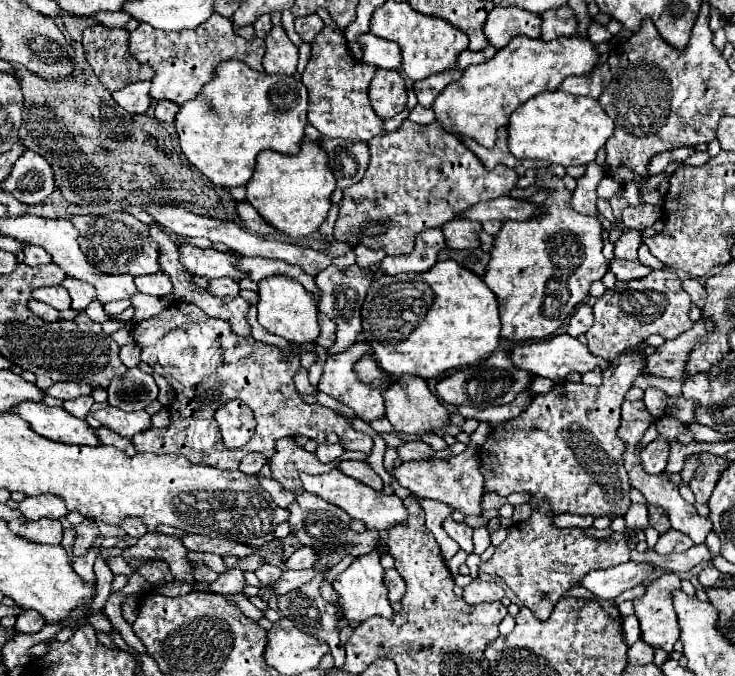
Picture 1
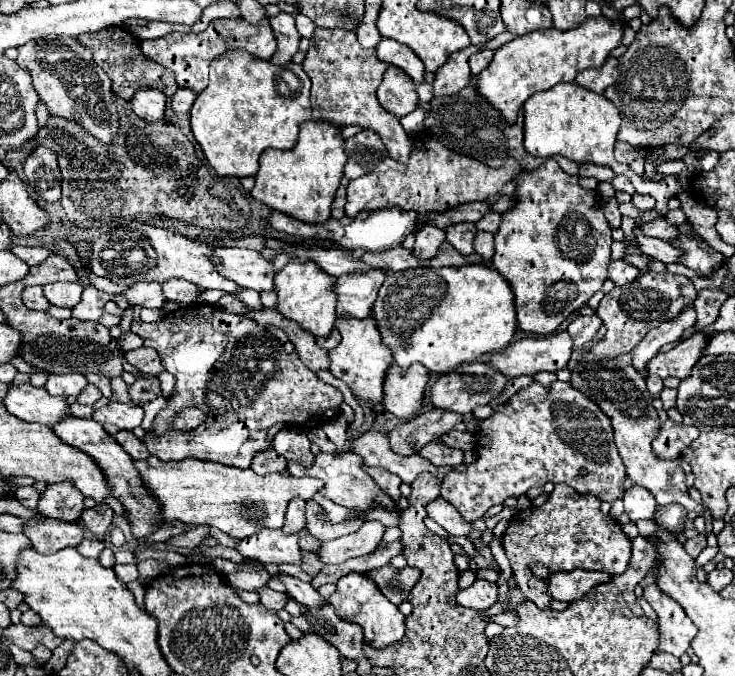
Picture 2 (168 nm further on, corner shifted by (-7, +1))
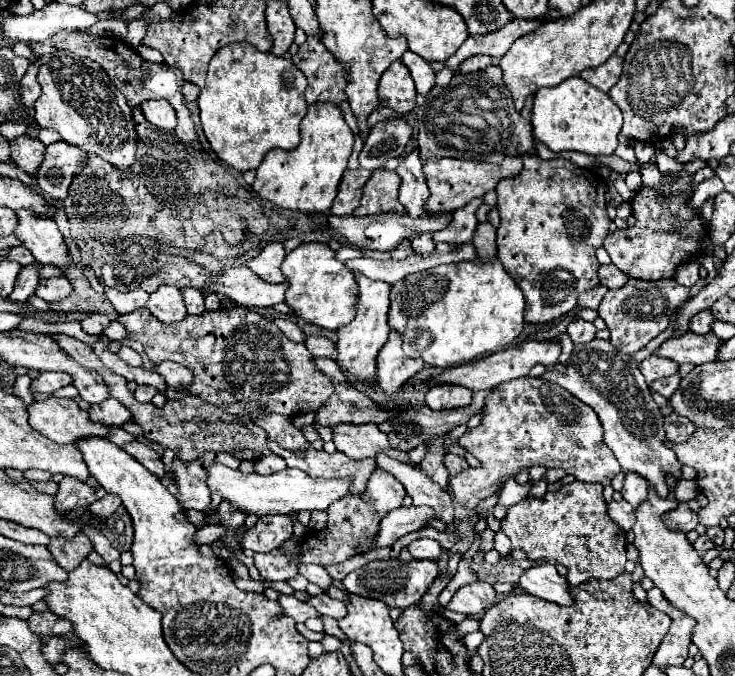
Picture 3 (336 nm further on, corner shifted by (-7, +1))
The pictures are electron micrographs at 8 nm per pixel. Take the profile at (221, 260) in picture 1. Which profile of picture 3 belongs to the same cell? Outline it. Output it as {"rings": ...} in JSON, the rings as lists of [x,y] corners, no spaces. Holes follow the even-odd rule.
{"rings":[[[269,243],[265,245],[265,249],[255,257],[251,259],[247,265],[249,269],[263,281],[267,283],[283,283],[285,277],[283,273],[279,271],[281,267],[281,261],[285,259],[285,249],[281,243]]]}

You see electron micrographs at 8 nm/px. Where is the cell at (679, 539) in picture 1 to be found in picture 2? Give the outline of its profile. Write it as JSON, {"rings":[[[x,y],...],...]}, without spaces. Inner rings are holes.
{"rings":[[[697,535],[697,537],[693,537],[693,539],[687,539],[687,543],[685,543],[685,551],[687,551],[693,559],[697,559],[697,555],[699,555],[705,547],[707,547],[705,535]]]}

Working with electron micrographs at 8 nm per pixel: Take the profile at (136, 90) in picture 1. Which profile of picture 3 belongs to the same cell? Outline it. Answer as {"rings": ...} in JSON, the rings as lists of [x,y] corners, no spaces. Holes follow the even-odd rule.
{"rings":[[[145,101],[141,103],[141,111],[153,127],[159,127],[163,131],[173,131],[177,125],[175,109],[167,101]]]}

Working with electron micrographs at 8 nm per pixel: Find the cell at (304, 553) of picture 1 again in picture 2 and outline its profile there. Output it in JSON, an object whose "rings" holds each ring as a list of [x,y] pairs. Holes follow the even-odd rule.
{"rings":[[[365,521],[363,527],[351,535],[339,537],[335,541],[321,543],[321,551],[317,553],[323,563],[343,563],[351,557],[371,555],[383,539],[385,525],[379,521]]]}

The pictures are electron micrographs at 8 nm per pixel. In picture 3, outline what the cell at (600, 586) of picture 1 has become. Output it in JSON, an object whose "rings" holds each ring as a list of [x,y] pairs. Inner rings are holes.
{"rings":[[[537,565],[527,569],[521,579],[519,585],[535,595],[541,597],[545,601],[553,601],[557,605],[573,605],[575,599],[571,599],[571,585],[567,583],[567,579],[563,575],[557,573],[557,569],[553,565]]]}

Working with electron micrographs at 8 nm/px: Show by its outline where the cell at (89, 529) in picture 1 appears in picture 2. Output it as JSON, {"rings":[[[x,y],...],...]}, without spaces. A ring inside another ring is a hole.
{"rings":[[[97,503],[93,509],[85,509],[81,513],[81,521],[97,539],[103,539],[105,533],[109,531],[109,527],[111,527],[113,515],[115,513],[113,513],[113,509],[109,505]]]}

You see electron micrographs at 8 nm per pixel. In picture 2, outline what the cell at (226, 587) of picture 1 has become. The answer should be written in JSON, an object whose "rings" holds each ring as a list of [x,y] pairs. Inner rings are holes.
{"rings":[[[269,587],[265,589],[259,589],[259,595],[261,595],[261,603],[267,607],[267,609],[285,609],[287,605],[287,595],[285,593],[279,593],[279,591],[273,591]]]}

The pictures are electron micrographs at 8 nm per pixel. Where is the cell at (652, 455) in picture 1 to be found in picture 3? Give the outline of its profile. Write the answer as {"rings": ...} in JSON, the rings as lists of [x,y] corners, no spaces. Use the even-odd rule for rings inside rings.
{"rings":[[[671,413],[669,417],[665,417],[665,441],[677,445],[677,443],[685,443],[693,433],[695,433],[695,425],[691,425],[689,419],[683,419],[677,413]]]}

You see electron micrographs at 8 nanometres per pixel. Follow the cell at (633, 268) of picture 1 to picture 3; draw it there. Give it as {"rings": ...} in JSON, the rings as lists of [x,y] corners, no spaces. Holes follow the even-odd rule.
{"rings":[[[601,265],[599,267],[599,281],[601,281],[601,285],[605,285],[609,289],[623,287],[627,283],[627,279],[629,277],[621,269],[617,269],[615,265]]]}

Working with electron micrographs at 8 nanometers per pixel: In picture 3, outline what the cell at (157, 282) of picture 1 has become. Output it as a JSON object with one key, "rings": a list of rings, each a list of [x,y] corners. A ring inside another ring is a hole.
{"rings":[[[183,287],[183,289],[181,289],[181,297],[183,297],[183,301],[185,301],[187,313],[199,315],[199,313],[205,311],[205,305],[203,305],[203,293],[201,293],[199,289]]]}

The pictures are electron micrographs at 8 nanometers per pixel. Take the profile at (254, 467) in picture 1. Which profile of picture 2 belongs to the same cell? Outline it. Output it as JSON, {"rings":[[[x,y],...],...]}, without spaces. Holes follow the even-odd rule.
{"rings":[[[267,449],[267,451],[261,451],[261,453],[257,453],[257,455],[253,457],[251,469],[253,469],[257,475],[267,475],[267,473],[283,471],[283,469],[287,469],[287,459],[281,457],[279,453],[275,453],[273,449]]]}

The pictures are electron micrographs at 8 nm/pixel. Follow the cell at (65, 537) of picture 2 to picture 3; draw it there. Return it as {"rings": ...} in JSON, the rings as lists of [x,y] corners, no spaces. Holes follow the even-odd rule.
{"rings":[[[77,533],[73,539],[65,539],[61,535],[51,537],[51,543],[47,549],[65,571],[71,571],[73,567],[79,565],[81,559],[87,557],[93,545],[85,533]]]}

